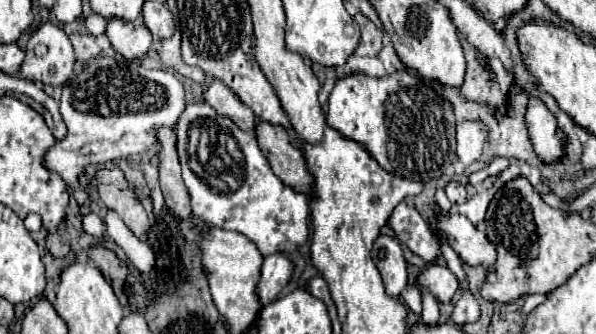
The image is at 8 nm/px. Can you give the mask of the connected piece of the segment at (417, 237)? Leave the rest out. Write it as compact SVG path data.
M406 201L398 203L390 215L388 225L394 229L398 241L404 243L412 253L420 255L426 263L436 263L442 255L440 241L414 205L408 205Z

